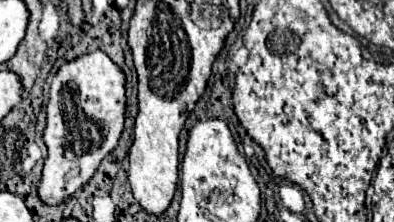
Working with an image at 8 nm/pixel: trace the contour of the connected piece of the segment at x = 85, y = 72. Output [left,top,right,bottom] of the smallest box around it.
[37,52,125,206]

